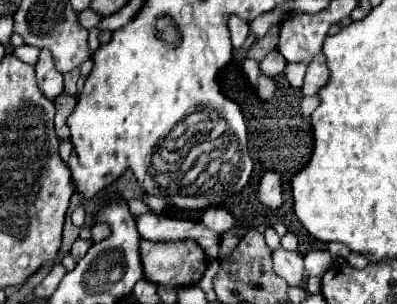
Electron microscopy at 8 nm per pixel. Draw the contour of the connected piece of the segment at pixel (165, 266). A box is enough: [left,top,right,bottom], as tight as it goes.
[140,241,206,287]

